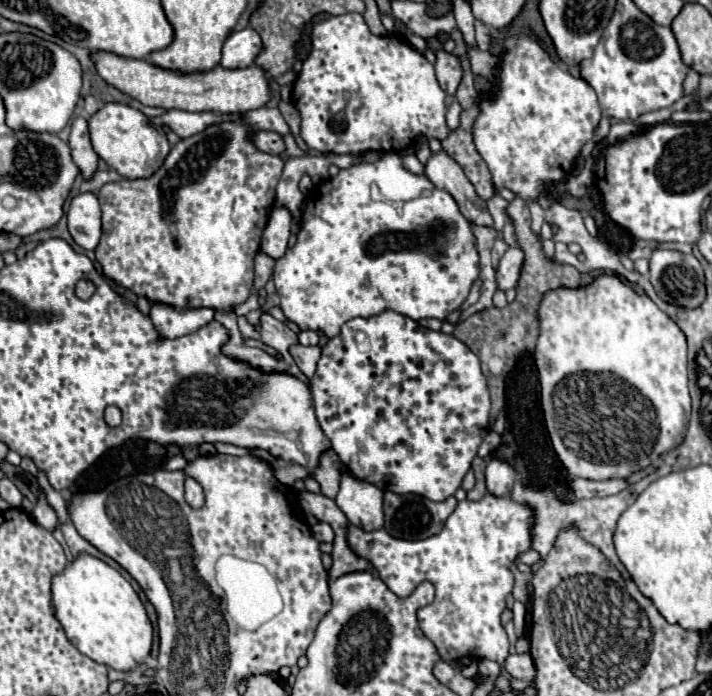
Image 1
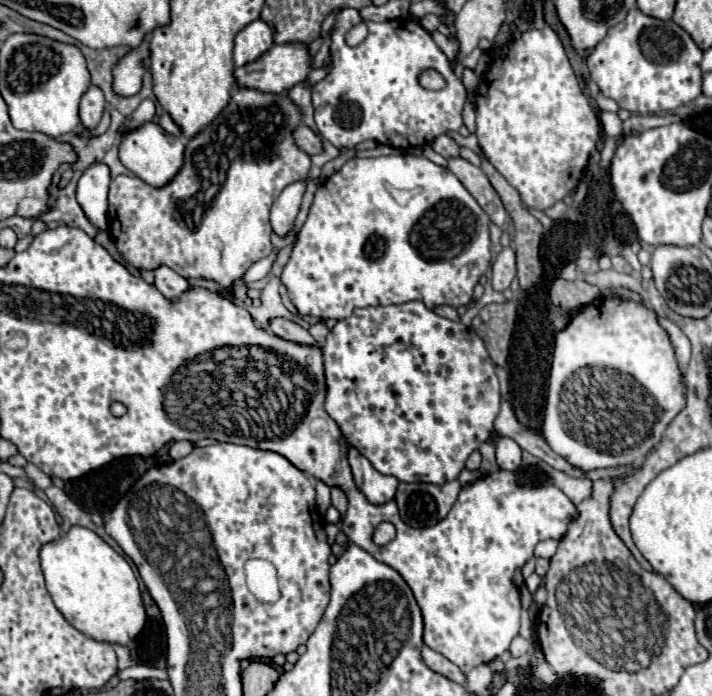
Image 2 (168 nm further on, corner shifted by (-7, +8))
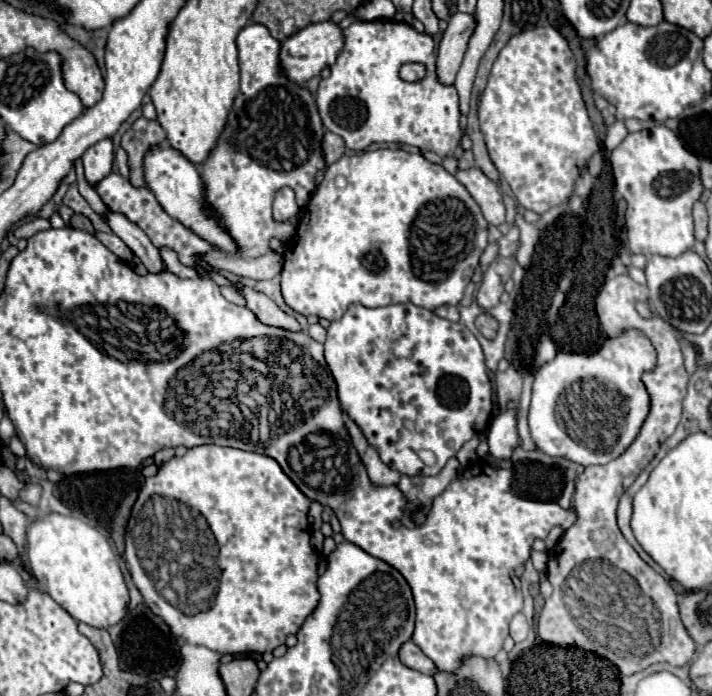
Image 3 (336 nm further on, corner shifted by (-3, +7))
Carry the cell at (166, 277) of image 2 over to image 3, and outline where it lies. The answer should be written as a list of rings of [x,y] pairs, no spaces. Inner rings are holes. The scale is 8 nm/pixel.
[[[107,210],[107,216],[109,216],[111,230],[131,248],[131,252],[143,262],[143,266],[149,272],[153,272],[153,274],[165,272],[165,264],[161,260],[159,248],[155,248],[151,244],[151,240],[145,236],[145,232],[141,228],[131,224],[123,214],[115,214],[115,212]]]

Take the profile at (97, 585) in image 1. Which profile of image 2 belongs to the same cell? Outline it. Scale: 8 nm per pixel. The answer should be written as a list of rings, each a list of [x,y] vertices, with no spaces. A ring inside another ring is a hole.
[[[73,525],[59,539],[45,543],[39,551],[39,559],[55,607],[75,629],[97,641],[121,645],[129,645],[141,633],[145,607],[135,573],[95,531]]]

